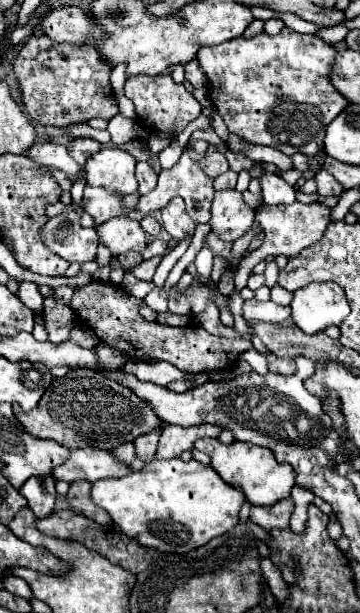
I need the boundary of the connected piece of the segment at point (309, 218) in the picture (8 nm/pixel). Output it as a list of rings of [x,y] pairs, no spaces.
[[[294,201],[292,205],[274,205],[274,207],[270,207],[270,205],[264,203],[264,205],[260,205],[260,207],[256,209],[256,221],[264,227],[264,235],[266,235],[266,237],[264,237],[264,243],[262,243],[256,251],[252,251],[246,259],[242,259],[240,267],[238,267],[235,272],[235,289],[230,296],[230,309],[235,321],[234,329],[238,331],[238,335],[240,335],[242,339],[248,339],[250,333],[252,333],[252,329],[248,327],[248,323],[246,323],[244,317],[242,317],[242,304],[244,300],[240,296],[240,289],[246,287],[246,279],[250,277],[254,265],[260,263],[260,261],[264,261],[264,259],[268,259],[268,257],[274,259],[274,257],[278,257],[278,255],[284,255],[284,257],[292,259],[294,255],[298,255],[298,253],[304,251],[306,247],[318,243],[318,241],[322,239],[326,227],[328,227],[328,223],[330,223],[330,209],[328,209],[326,205],[322,205],[322,203],[304,205],[304,203]]]

